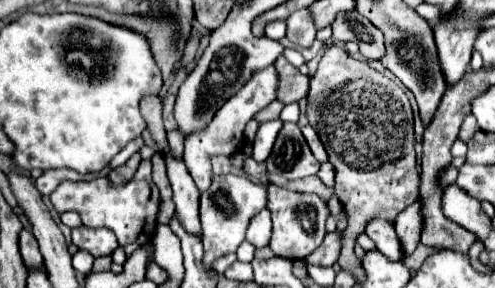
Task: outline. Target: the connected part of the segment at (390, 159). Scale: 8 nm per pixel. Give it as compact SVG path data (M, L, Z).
M334 44L324 52L316 74L310 78L306 116L310 126L318 132L330 156L330 164L336 170L334 188L326 188L318 176L286 180L268 174L268 182L276 182L294 192L314 192L322 196L322 200L328 200L332 194L338 196L350 214L338 264L354 272L354 244L366 224L374 218L394 222L398 212L418 198L420 174L416 172L412 108L402 88Z

